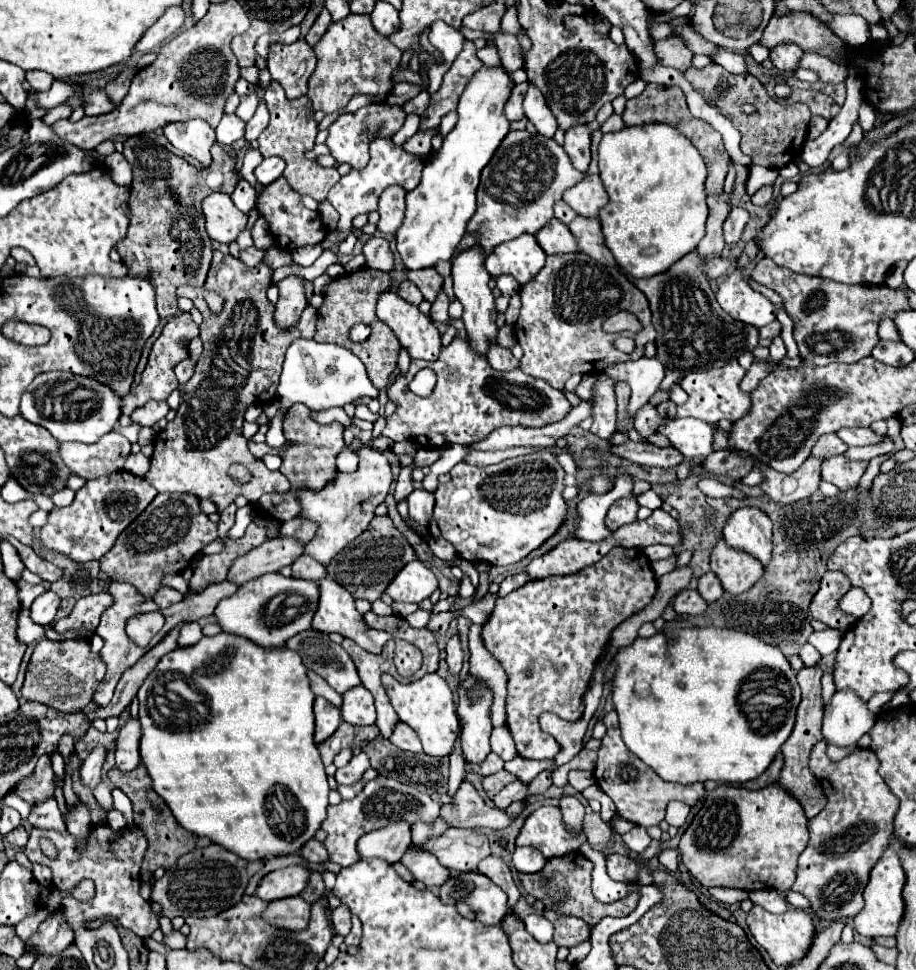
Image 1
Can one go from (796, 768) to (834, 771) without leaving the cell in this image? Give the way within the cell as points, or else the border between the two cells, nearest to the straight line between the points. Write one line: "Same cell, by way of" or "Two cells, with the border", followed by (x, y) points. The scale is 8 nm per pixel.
Two cells, with the border (809, 819), (815, 818), (827, 804), (823, 788), (814, 776), (814, 773), (810, 772), (810, 769), (807, 767), (807, 759), (812, 748), (823, 739)

